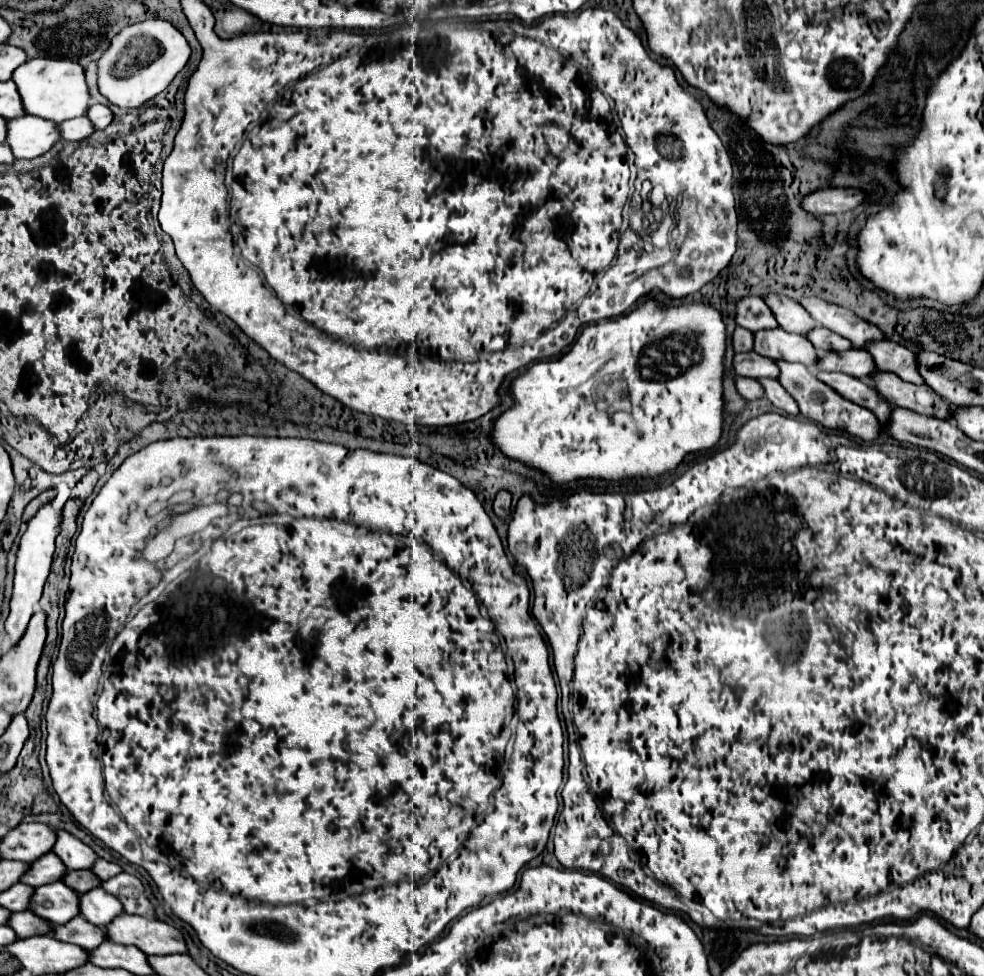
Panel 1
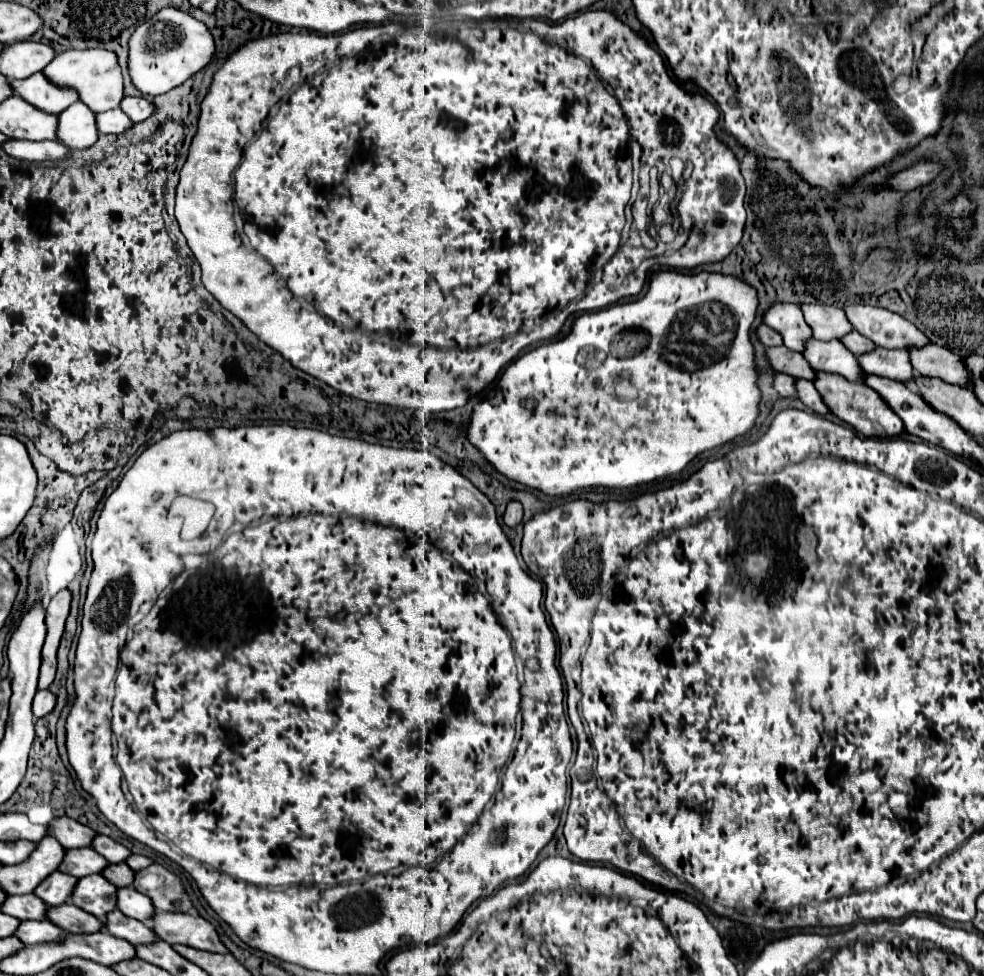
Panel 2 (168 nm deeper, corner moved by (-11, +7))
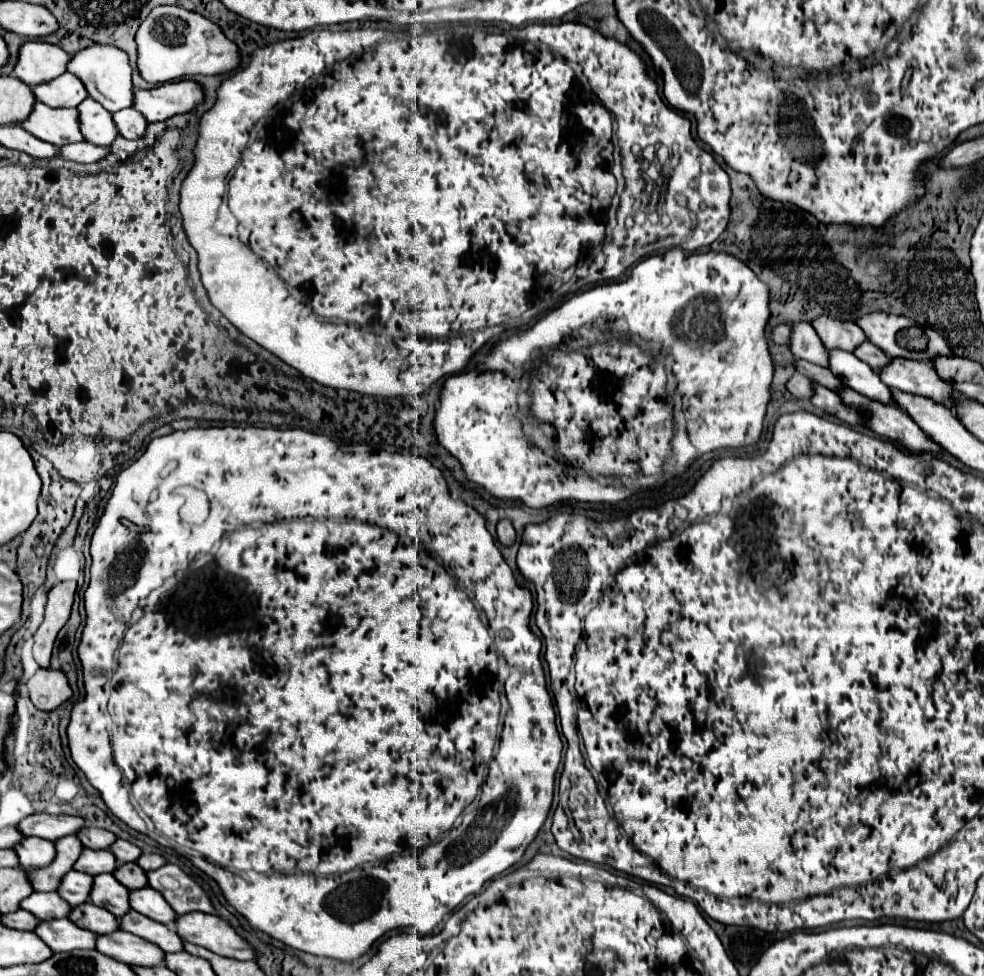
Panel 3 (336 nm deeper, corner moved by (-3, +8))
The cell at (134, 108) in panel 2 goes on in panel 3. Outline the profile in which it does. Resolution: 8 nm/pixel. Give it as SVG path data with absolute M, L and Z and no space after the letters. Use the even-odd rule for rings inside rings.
M172 81L154 89L136 89L136 105L150 123L190 113L204 103L204 89L196 81Z

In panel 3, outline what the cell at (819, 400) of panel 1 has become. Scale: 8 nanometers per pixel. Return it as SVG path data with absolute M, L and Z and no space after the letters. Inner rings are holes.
M842 389L838 391L840 397L844 397L844 403L854 405L862 409L868 415L866 427L874 431L880 437L904 443L904 447L912 453L928 451L928 453L942 453L940 445L936 445L918 425L916 421L900 411L894 405L880 405L878 401L868 401L866 397L860 397L854 389Z

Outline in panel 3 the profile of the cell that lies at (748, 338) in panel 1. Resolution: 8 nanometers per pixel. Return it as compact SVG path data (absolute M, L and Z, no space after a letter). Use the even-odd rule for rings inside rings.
M778 325L772 331L772 341L776 341L776 343L788 343L790 335L792 335L792 325Z

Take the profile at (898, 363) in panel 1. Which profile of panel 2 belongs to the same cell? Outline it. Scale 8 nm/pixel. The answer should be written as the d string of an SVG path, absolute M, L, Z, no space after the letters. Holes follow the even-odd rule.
M926 344L922 348L908 348L912 368L922 376L936 376L950 384L968 386L968 370L960 362L960 356L938 344Z

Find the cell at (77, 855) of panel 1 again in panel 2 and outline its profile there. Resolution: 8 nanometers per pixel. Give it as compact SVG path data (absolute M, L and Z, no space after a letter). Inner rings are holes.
M96 834L92 838L92 844L90 848L94 848L100 856L104 856L110 864L118 864L118 862L124 862L128 856L130 856L130 850L124 848L122 844L114 842L112 838L104 836L104 834Z

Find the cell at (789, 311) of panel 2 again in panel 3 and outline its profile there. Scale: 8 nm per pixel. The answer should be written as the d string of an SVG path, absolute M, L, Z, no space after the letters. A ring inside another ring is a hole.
M792 325L792 327L794 327L792 341L790 341L792 353L794 353L798 359L810 361L810 363L814 363L814 365L828 367L828 363L830 363L830 353L828 353L828 349L824 347L824 343L820 341L820 337L818 337L818 333L814 331L814 327L812 327L812 325Z

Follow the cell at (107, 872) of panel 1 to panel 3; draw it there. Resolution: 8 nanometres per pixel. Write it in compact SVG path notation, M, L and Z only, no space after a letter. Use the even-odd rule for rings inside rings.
M148 853L138 861L138 865L140 865L144 871L154 871L154 869L166 865L166 863L168 863L168 861L166 861L162 855L148 855Z

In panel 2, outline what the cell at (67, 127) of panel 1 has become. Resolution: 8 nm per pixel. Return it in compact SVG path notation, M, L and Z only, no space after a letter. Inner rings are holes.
M114 108L96 114L96 126L102 134L120 134L132 126L132 120L120 108Z

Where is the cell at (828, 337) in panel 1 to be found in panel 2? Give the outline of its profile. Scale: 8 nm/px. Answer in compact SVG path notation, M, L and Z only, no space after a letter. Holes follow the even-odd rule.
M856 330L848 332L846 336L842 336L840 342L842 342L852 354L864 354L864 352L870 352L870 350L876 348L874 342L868 342L868 338L864 338L862 334L858 334Z

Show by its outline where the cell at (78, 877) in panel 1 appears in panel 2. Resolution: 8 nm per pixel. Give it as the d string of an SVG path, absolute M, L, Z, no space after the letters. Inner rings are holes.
M110 864L106 866L102 872L100 872L110 884L114 884L116 888L122 888L122 886L130 886L132 884L132 878L134 878L134 872L126 866L126 864Z

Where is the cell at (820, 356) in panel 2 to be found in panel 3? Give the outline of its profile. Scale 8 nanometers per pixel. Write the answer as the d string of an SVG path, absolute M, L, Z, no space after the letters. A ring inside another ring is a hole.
M830 351L832 361L830 369L838 377L844 377L844 385L852 387L860 395L880 401L884 405L894 405L894 397L888 385L884 385L878 377L876 371L872 371L864 361L860 361L854 353L844 353L844 351Z

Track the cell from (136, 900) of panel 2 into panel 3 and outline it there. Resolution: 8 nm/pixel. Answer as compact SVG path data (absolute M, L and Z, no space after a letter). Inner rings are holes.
M144 887L144 889L132 891L130 905L134 911L144 913L146 917L160 921L164 925L170 925L176 921L176 911L170 907L170 903L156 889Z

